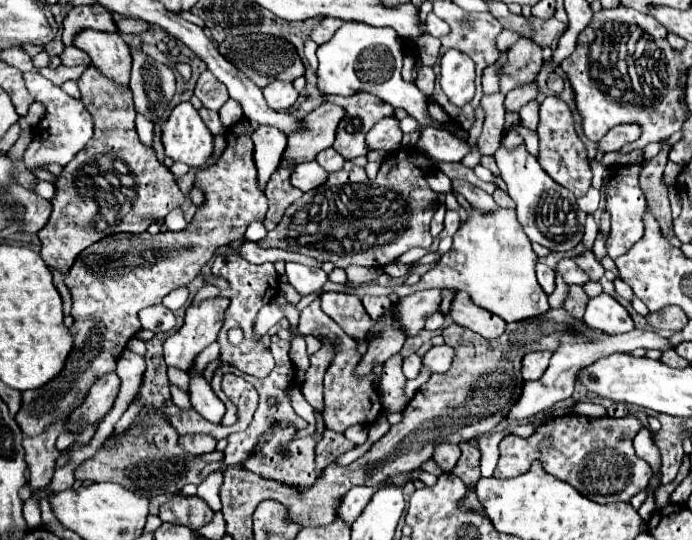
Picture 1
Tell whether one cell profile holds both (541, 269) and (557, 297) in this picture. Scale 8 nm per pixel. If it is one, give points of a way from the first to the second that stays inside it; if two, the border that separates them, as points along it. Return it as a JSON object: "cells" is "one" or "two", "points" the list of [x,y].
{"cells":"two","points":[[548,295],[552,294],[552,292],[554,292],[555,290],[555,279],[557,275]]}

